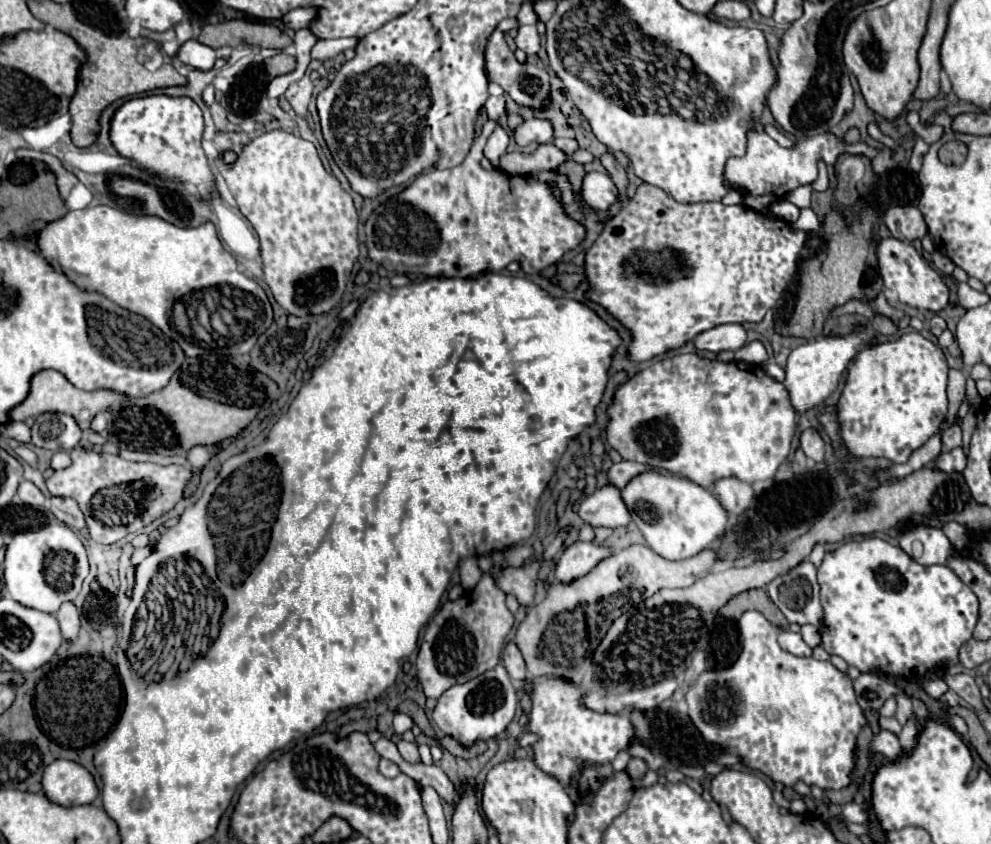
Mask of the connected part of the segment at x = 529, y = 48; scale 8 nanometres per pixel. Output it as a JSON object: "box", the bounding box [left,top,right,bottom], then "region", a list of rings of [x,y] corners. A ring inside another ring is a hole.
{"box":[516,26,540,54],"region":[[[520,26],[518,36],[516,36],[516,46],[524,50],[526,54],[538,54],[540,36],[536,32],[536,26]]]}

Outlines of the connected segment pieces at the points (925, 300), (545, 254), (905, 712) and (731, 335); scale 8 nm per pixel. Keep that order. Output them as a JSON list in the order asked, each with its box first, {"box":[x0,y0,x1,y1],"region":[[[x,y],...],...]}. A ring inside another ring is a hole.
[{"box":[880,238,948,312],"region":[[[896,238],[880,240],[880,274],[884,278],[884,286],[894,290],[900,302],[908,306],[920,310],[932,310],[932,312],[940,312],[944,306],[948,306],[948,288],[940,272],[934,270],[908,242]]]},{"box":[366,120,584,278],"region":[[[492,120],[484,124],[482,134],[474,140],[474,146],[460,166],[420,174],[404,192],[392,196],[370,214],[366,220],[366,248],[368,256],[378,266],[398,274],[416,272],[426,276],[468,278],[480,272],[500,272],[510,262],[518,262],[526,274],[536,274],[556,264],[564,252],[576,248],[584,240],[584,228],[564,214],[544,182],[534,182],[526,176],[508,176],[500,170],[482,170],[482,148],[494,128],[496,122]]]},{"box":[892,694,912,724],"region":[[[894,694],[892,696],[896,700],[896,706],[898,706],[898,712],[896,712],[896,718],[900,724],[904,724],[908,720],[908,716],[912,714],[912,702],[906,694]]]},{"box":[694,324,746,352],"region":[[[718,324],[710,330],[700,332],[694,338],[694,344],[698,350],[706,352],[724,352],[724,350],[738,350],[746,344],[746,330],[742,324]]]}]

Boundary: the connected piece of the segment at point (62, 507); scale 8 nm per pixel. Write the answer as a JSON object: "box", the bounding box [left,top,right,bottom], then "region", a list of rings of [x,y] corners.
{"box":[50,498,86,530],"region":[[[50,498],[52,504],[52,512],[56,514],[58,520],[62,520],[64,524],[68,524],[74,530],[82,530],[86,528],[86,520],[84,514],[80,512],[78,504],[72,498]]]}

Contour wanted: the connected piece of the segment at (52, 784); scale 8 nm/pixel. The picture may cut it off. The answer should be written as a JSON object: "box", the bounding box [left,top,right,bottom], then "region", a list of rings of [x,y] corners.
{"box":[42,760,98,806],"region":[[[54,760],[44,770],[42,792],[58,806],[90,804],[98,796],[92,774],[72,760]]]}

